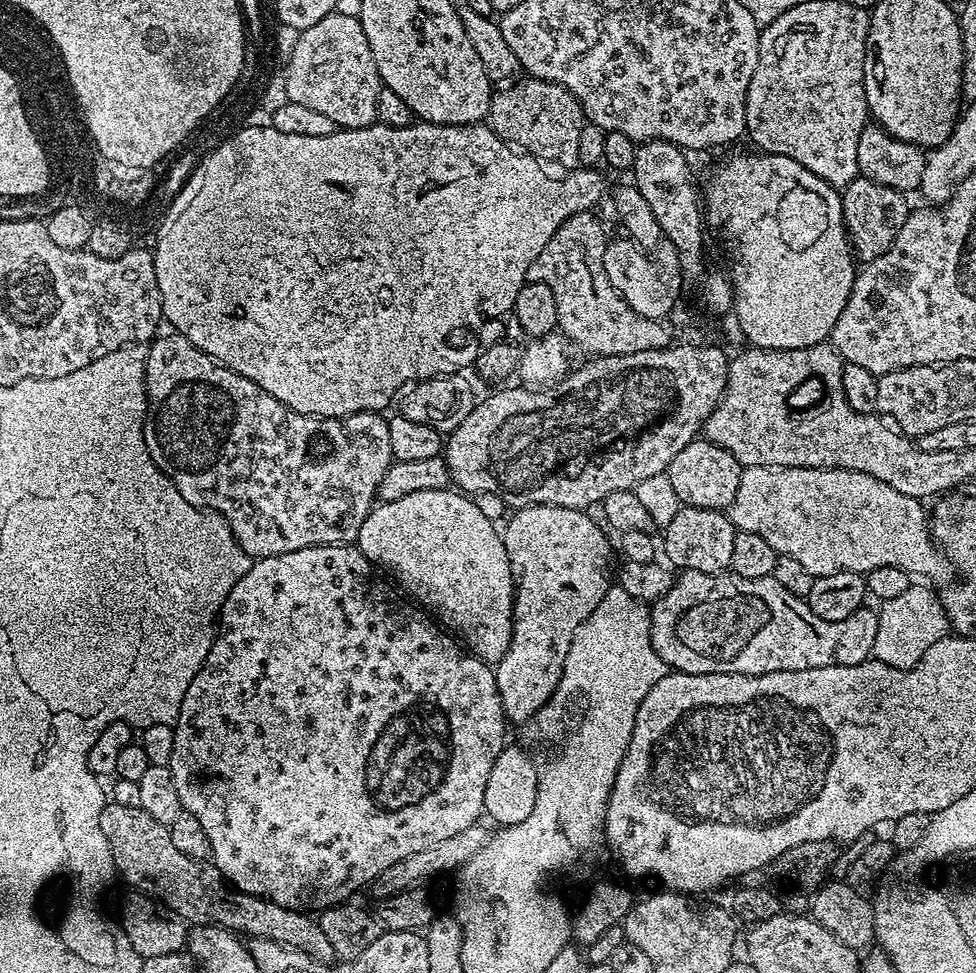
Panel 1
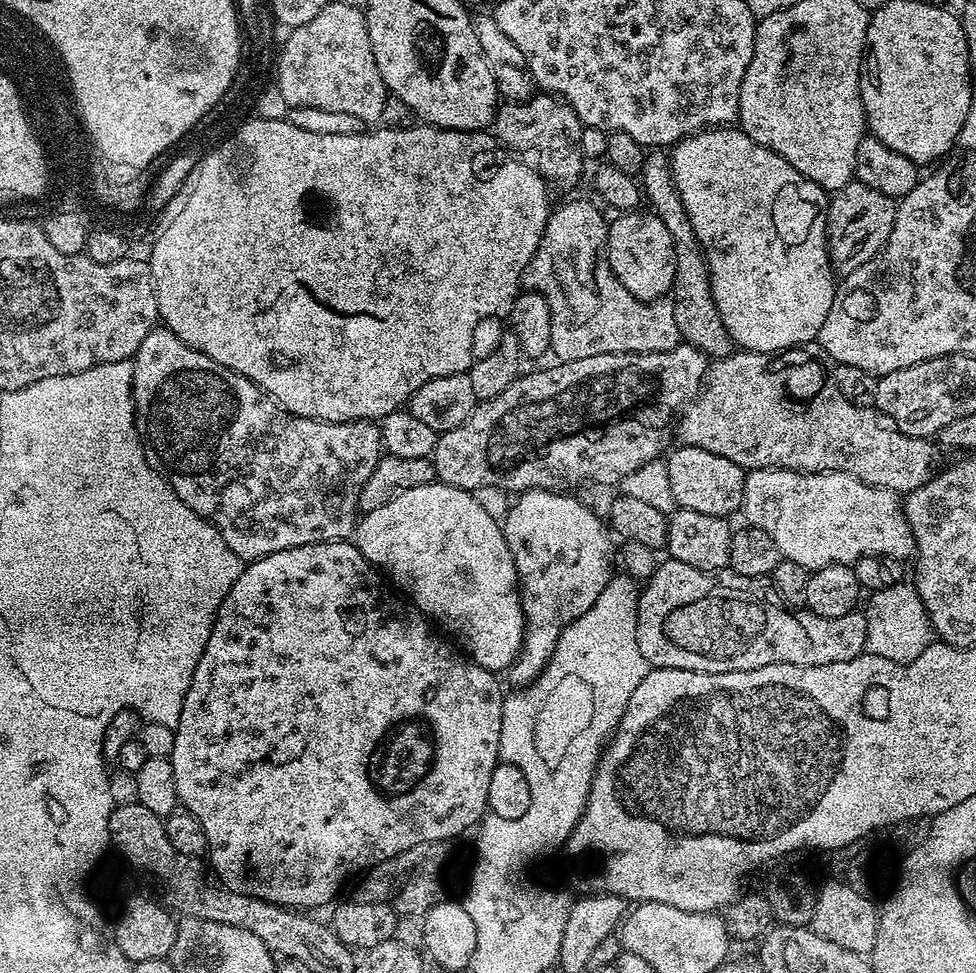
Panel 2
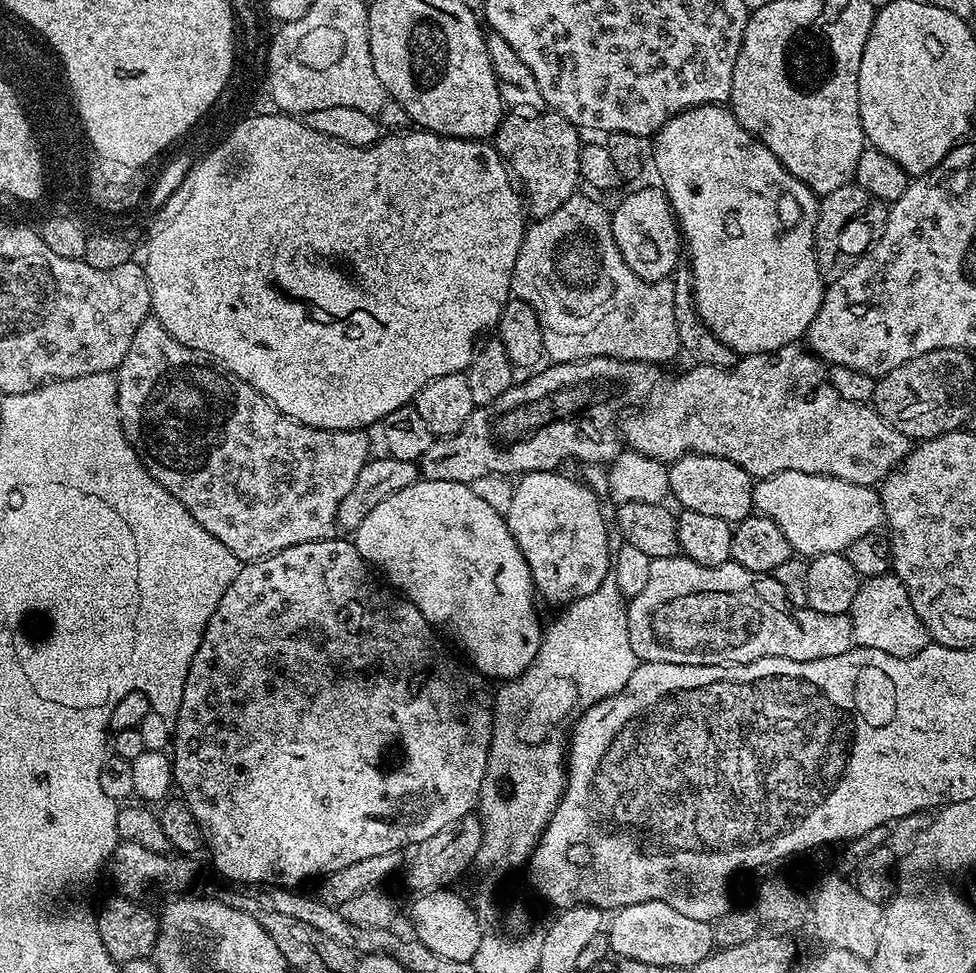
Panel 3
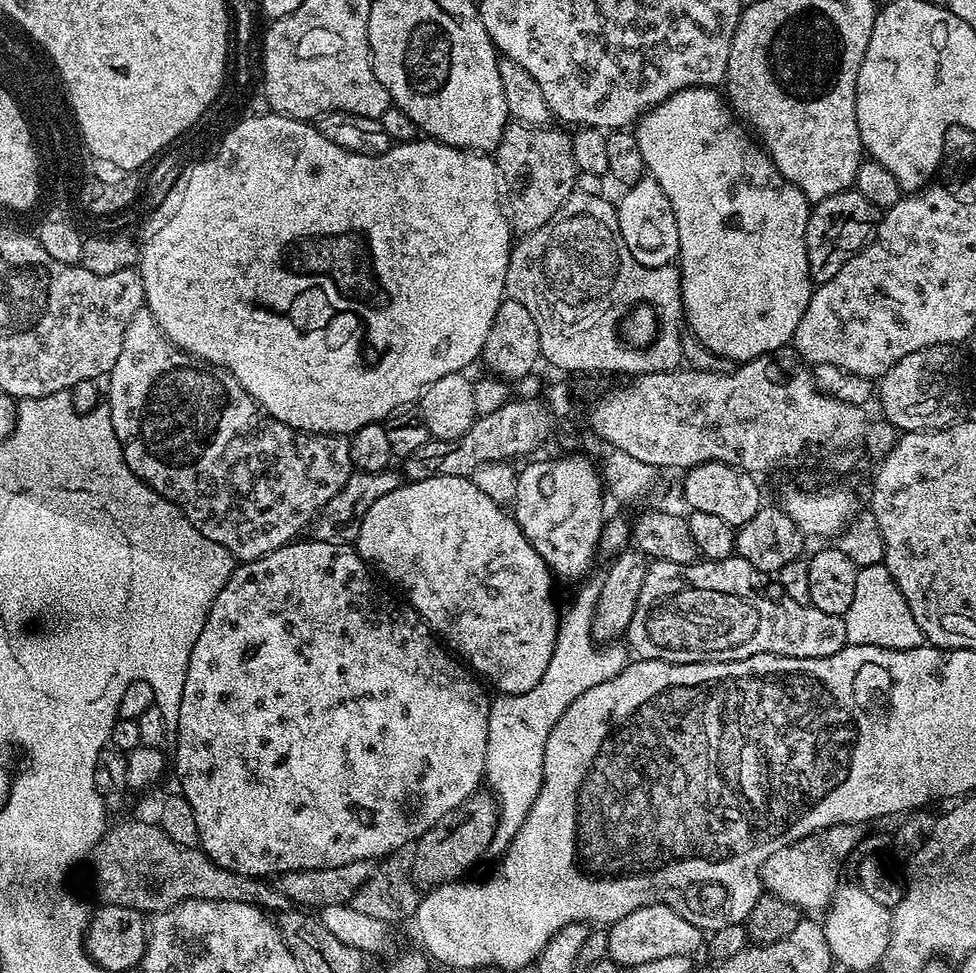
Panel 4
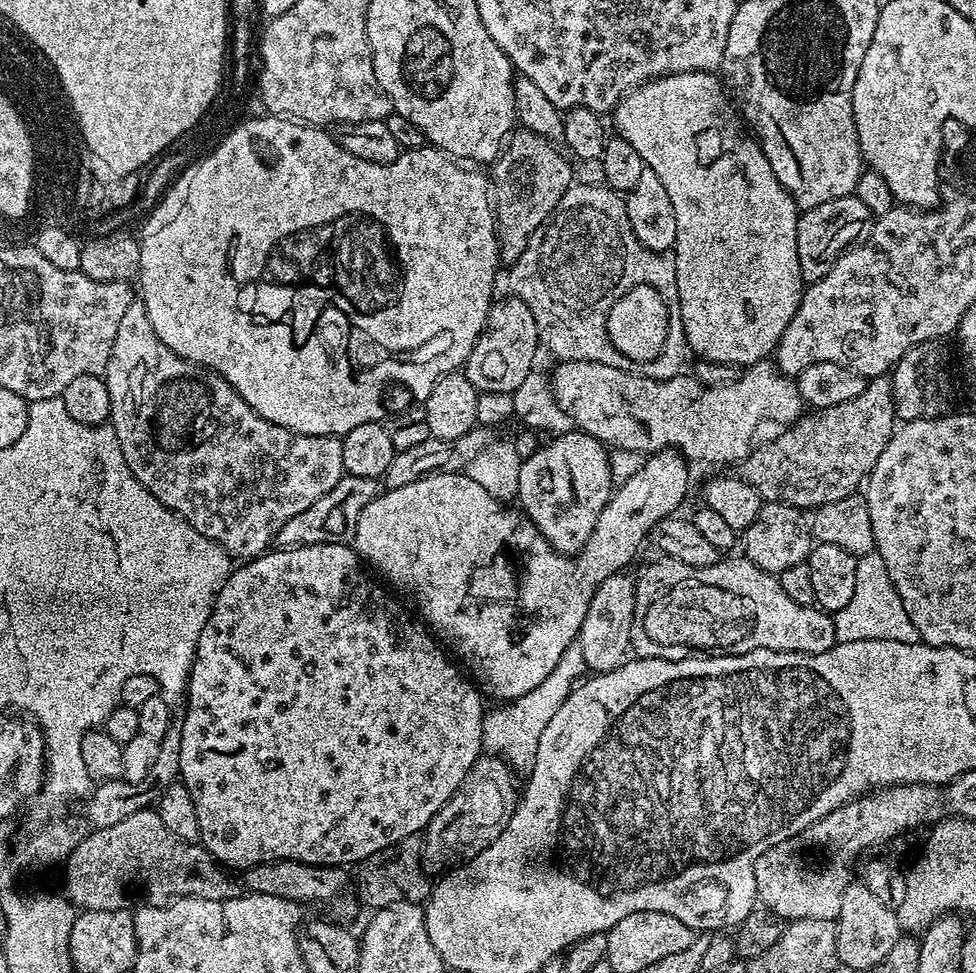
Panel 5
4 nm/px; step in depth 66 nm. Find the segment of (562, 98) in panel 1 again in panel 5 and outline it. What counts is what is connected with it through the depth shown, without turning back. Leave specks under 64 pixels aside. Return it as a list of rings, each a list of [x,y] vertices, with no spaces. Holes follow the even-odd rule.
[[[513,131],[491,169],[490,196],[494,201],[496,241],[500,247],[500,259],[505,265],[516,263],[534,230],[547,222],[558,202],[562,202],[566,190],[574,183],[573,161],[556,147],[553,141],[536,132]]]

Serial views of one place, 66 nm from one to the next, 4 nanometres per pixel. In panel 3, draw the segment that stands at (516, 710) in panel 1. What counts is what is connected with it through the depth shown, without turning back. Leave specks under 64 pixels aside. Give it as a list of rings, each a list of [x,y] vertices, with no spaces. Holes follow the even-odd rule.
[[[563,471],[526,472],[515,481],[513,501],[506,515],[510,534],[514,534],[514,542],[518,542],[518,550],[526,558],[530,566],[532,582],[541,601],[549,600],[552,604],[567,606],[575,600],[586,598],[586,594],[594,594],[598,586],[610,574],[614,564],[614,556],[608,552],[608,524],[600,513],[600,504],[596,496],[584,484],[563,476]]]

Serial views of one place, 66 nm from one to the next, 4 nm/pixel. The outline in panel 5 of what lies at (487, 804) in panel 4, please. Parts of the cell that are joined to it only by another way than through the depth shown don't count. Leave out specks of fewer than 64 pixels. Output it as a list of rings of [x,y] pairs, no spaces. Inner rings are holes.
[[[481,758],[466,774],[462,786],[434,814],[434,818],[422,833],[422,856],[432,864],[459,866],[478,855],[490,842],[502,834],[506,822],[520,803],[521,789],[516,788],[513,769],[508,766],[496,768],[497,761],[492,758]]]

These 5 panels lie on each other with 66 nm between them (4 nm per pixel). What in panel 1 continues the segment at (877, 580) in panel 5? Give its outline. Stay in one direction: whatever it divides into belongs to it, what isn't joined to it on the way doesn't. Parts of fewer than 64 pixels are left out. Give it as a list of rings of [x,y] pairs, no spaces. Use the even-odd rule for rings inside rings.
[[[913,582],[903,594],[879,605],[876,613],[878,634],[874,638],[872,656],[886,666],[907,672],[920,661],[926,650],[930,650],[930,646],[934,646],[934,642],[949,635],[948,615],[940,605],[937,593],[932,593],[927,587],[931,588],[927,583]]]

